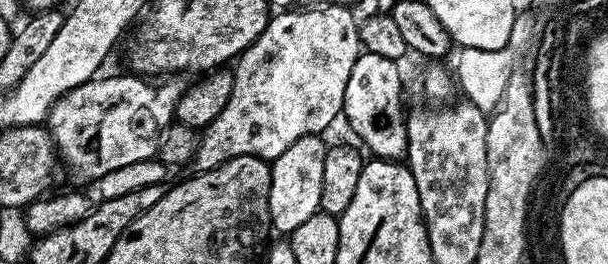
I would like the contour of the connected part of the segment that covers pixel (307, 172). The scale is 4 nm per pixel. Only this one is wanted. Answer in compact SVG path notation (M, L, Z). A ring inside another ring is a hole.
M321 135L301 136L280 158L270 164L270 185L268 186L268 214L270 215L270 228L278 234L289 234L296 230L307 218L312 218L320 210L320 189L324 186L324 158L326 157L327 141L322 141Z

